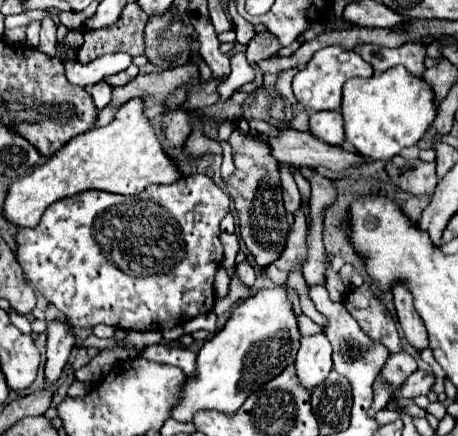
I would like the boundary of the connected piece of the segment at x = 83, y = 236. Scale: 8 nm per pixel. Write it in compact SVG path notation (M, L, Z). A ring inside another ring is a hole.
M189 175L171 185L149 185L149 189L143 189L141 193L133 197L121 197L121 195L113 195L105 191L85 191L85 193L77 193L73 197L53 203L43 213L41 223L35 229L19 229L17 261L23 267L31 285L49 303L53 303L73 327L95 327L103 323L103 325L113 325L113 327L127 329L127 331L165 331L175 325L183 325L185 321L197 315L205 315L213 309L213 303L215 303L213 277L223 261L223 247L219 241L219 223L227 213L229 213L229 195L225 195L207 175Z

